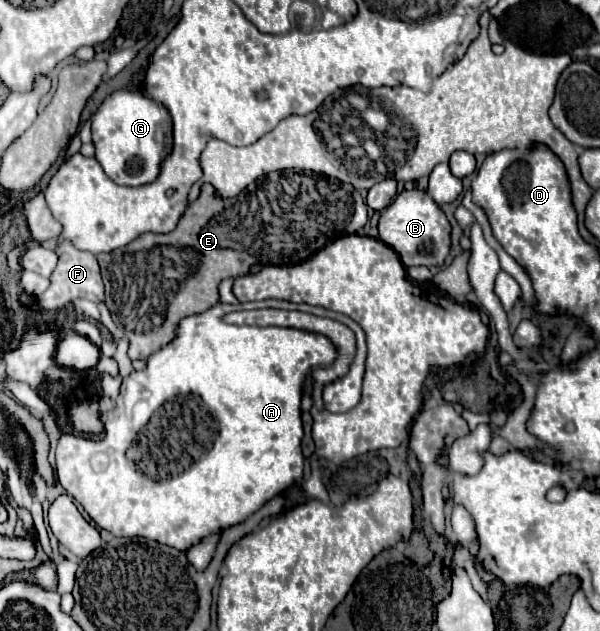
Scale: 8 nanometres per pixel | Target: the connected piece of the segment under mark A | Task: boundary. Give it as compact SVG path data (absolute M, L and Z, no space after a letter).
M223 304L209 308L203 314L187 316L181 320L177 336L173 342L163 346L157 354L153 354L147 360L147 370L139 374L147 374L147 392L149 398L145 404L141 404L141 422L129 422L129 418L123 414L123 410L113 412L101 412L103 424L105 424L105 438L103 440L87 440L73 434L63 434L59 438L59 444L55 448L55 464L57 464L57 478L59 484L65 488L67 494L71 494L91 516L91 520L111 532L119 538L133 538L143 536L147 540L155 540L161 544L167 544L179 552L187 552L189 548L197 546L201 540L205 540L211 534L223 532L225 528L231 528L235 524L241 524L251 514L255 514L265 502L293 486L297 480L301 480L304 471L304 456L301 442L304 436L301 420L301 398L305 376L311 372L311 368L327 368L331 360L335 360L335 348L331 348L331 340L327 336L315 336L315 332L299 332L297 328L279 328L279 326L233 326L225 324L221 320L223 316Z

